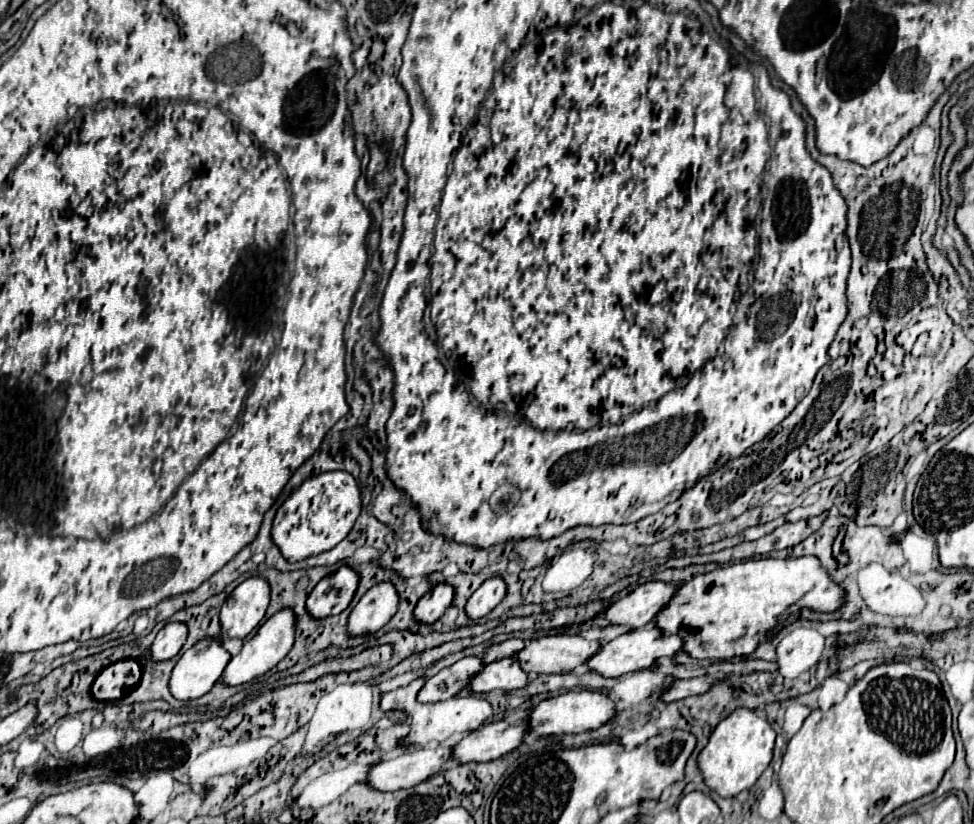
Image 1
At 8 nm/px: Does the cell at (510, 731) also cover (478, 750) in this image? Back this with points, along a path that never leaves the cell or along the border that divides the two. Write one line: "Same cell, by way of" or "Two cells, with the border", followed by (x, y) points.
Same cell, by way of (495, 741)

